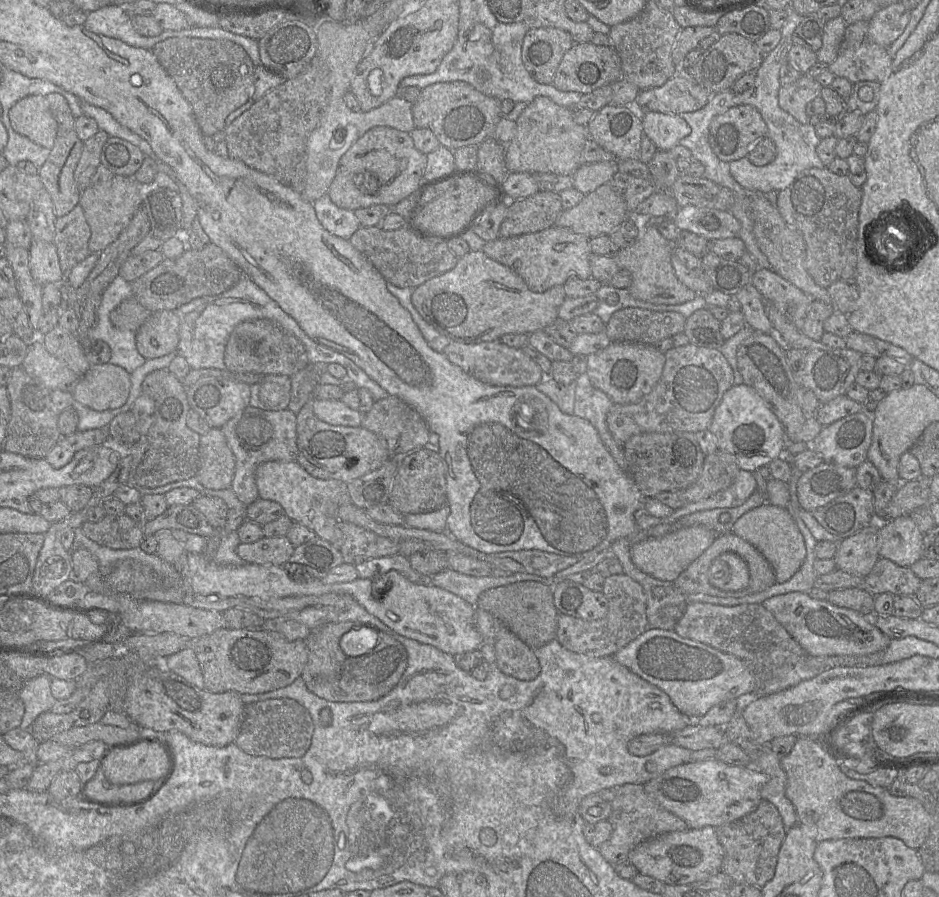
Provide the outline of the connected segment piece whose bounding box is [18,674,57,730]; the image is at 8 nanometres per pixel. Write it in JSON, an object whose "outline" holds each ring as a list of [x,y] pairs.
{"outline":[[[47,674],[24,680],[19,696],[25,706],[25,713],[20,724],[23,730],[29,730],[34,720],[42,713],[49,712],[57,701],[51,693],[52,679]]]}

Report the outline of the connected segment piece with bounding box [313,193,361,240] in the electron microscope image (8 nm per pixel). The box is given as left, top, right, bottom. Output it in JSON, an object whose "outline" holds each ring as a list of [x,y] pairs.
{"outline":[[[328,193],[315,200],[313,205],[321,225],[331,234],[349,240],[361,227],[355,212],[339,208]]]}

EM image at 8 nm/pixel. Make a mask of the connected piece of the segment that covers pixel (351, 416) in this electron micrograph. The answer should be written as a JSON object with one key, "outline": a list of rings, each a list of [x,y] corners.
{"outline":[[[313,400],[313,411],[317,418],[332,425],[359,427],[363,414],[341,400]]]}

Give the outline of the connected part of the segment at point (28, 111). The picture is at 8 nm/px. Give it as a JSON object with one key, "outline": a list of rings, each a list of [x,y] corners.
{"outline":[[[31,95],[22,98],[9,110],[12,128],[34,143],[52,149],[58,132],[58,123],[46,96]]]}

